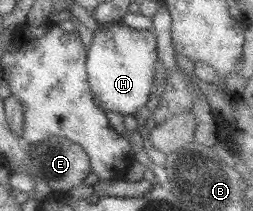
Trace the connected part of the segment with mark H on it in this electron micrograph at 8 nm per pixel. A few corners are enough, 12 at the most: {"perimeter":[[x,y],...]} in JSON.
{"perimeter":[[123,22],[98,30],[87,80],[103,110],[149,102],[155,32]]}

